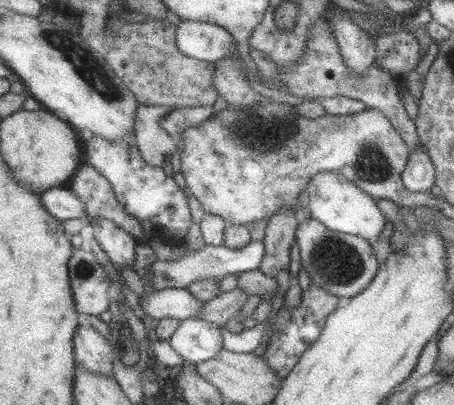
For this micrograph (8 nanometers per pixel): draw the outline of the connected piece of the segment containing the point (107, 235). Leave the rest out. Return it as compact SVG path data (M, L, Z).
M90 217L94 236L109 254L111 260L121 267L132 269L136 260L136 246L141 242L134 240L134 235L124 227L119 227L113 220Z

